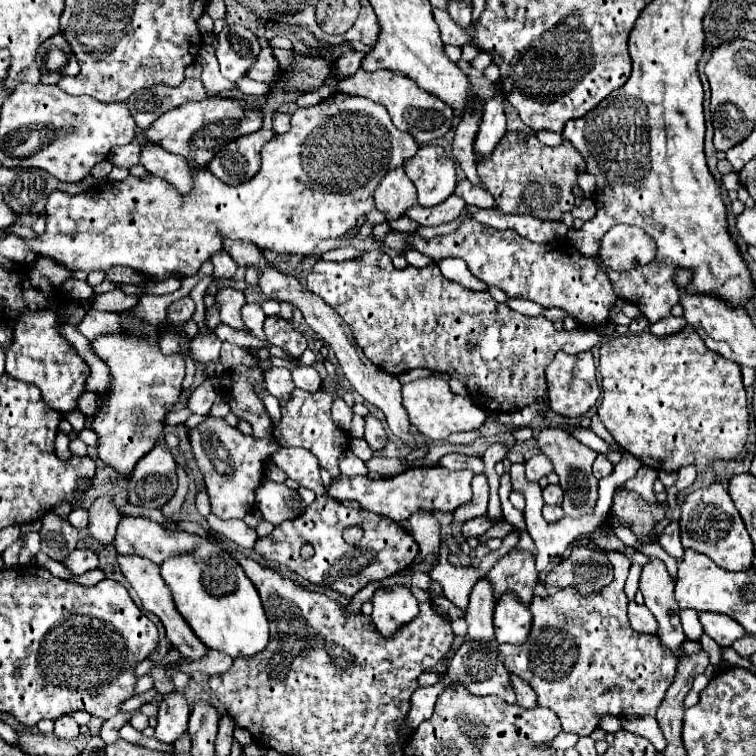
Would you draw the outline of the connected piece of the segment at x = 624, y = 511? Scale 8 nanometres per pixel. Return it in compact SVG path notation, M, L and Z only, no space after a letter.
M617 489L611 509L615 509L615 513L625 523L631 523L631 529L637 535L637 541L643 541L643 537L655 527L655 523L665 517L665 509L661 505L655 505L655 507L647 505L635 493L627 493L625 489Z

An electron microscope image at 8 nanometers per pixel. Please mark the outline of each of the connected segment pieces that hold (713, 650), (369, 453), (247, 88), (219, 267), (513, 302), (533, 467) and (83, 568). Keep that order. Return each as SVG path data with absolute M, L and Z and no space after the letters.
M705 633L701 635L701 641L699 641L699 643L701 643L701 647L707 651L707 655L711 657L711 663L713 663L713 665L719 665L719 663L721 663L721 647L719 647L709 635L705 635Z
M359 439L359 441L353 441L353 445L351 445L351 451L359 457L359 459L363 459L363 461L367 461L367 459L371 459L375 453L373 453L373 449L369 449L369 443L365 441L365 439Z
M249 77L237 81L237 89L243 91L245 95L267 95L267 93L273 91L267 83L257 83L257 81L249 79Z
M219 251L219 253L215 253L213 257L211 257L211 263L213 263L213 275L215 277L225 277L225 279L231 279L233 275L235 275L235 271L237 271L237 265L235 265L235 261L229 257L229 253L227 251Z
M509 299L507 305L519 313L523 313L523 315L541 315L545 311L545 307L527 299Z
M533 455L527 463L525 463L525 479L531 482L538 482L541 477L549 475L553 471L553 465L547 457Z
M79 547L63 563L71 569L71 573L83 575L83 573L87 573L91 569L97 569L97 565L99 565L99 553L93 551L93 549L87 549L87 547Z

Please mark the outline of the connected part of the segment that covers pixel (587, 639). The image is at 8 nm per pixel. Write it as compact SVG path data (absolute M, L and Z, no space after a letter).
M609 551L607 557L617 563L611 585L589 595L565 587L545 599L533 597L533 625L525 645L499 647L505 667L533 687L537 703L559 717L563 731L579 737L591 735L603 715L653 717L677 669L677 661L655 635L637 633L629 625L623 585L631 561L619 551Z

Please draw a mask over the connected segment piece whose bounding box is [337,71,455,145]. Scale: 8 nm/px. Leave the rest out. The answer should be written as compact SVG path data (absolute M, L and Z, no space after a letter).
M357 71L355 77L351 79L343 79L337 87L337 91L347 93L347 95L361 95L367 99L373 99L375 103L381 103L387 107L393 123L397 129L401 131L409 131L419 145L431 143L439 137L443 137L451 127L453 127L453 119L455 119L455 111L445 105L439 97L433 97L433 93L427 93L425 89L417 87L417 83L401 73L393 73L393 71L373 71L373 73L365 73L365 71Z

